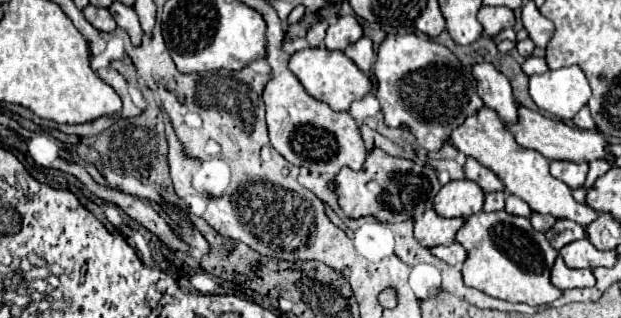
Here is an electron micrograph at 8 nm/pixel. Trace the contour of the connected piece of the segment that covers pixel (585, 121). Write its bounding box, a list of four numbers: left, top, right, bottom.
[573,106,595,130]

